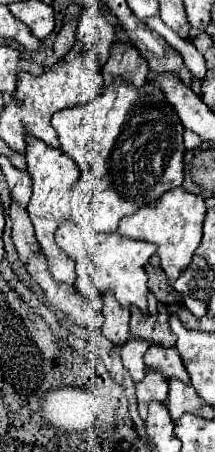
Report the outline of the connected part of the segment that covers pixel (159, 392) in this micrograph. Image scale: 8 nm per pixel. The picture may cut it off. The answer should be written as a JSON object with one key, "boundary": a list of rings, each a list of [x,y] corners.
{"boundary":[[[147,371],[141,383],[137,383],[137,403],[141,419],[147,417],[149,401],[165,401],[167,399],[167,379],[159,371]]]}

